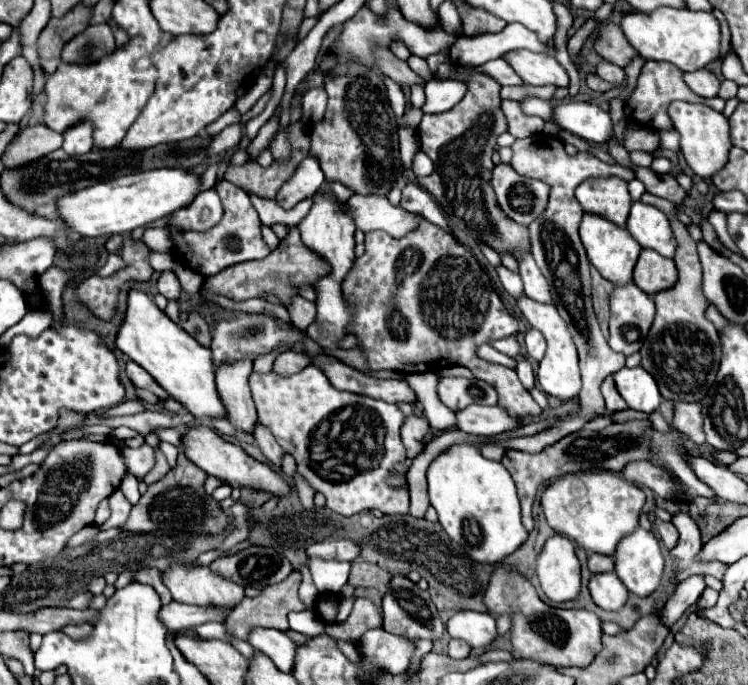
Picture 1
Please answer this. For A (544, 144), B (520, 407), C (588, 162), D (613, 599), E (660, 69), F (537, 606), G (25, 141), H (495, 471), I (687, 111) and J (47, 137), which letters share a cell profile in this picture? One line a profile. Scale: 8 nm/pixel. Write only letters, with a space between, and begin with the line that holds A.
A C
B
D
E
F
G J
H
I

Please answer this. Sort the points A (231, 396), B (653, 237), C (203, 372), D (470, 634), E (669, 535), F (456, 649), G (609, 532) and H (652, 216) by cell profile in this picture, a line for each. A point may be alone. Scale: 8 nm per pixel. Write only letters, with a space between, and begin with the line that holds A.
A
B H
C
D
E
F
G

